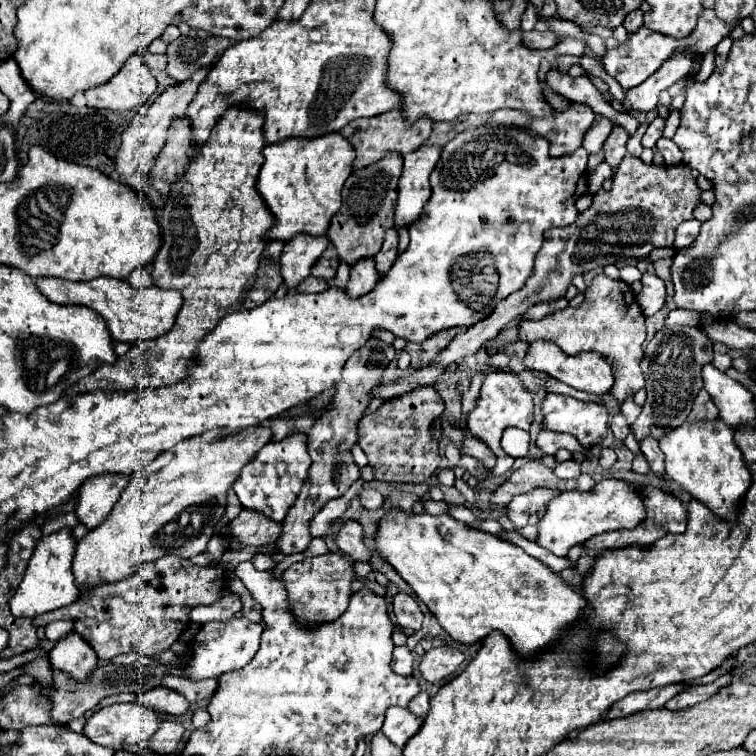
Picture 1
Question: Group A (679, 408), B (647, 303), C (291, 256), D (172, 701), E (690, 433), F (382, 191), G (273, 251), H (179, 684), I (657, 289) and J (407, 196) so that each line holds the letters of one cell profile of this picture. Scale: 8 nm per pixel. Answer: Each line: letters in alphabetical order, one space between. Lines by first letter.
A
B I
C
D
E
F
G
H
J

